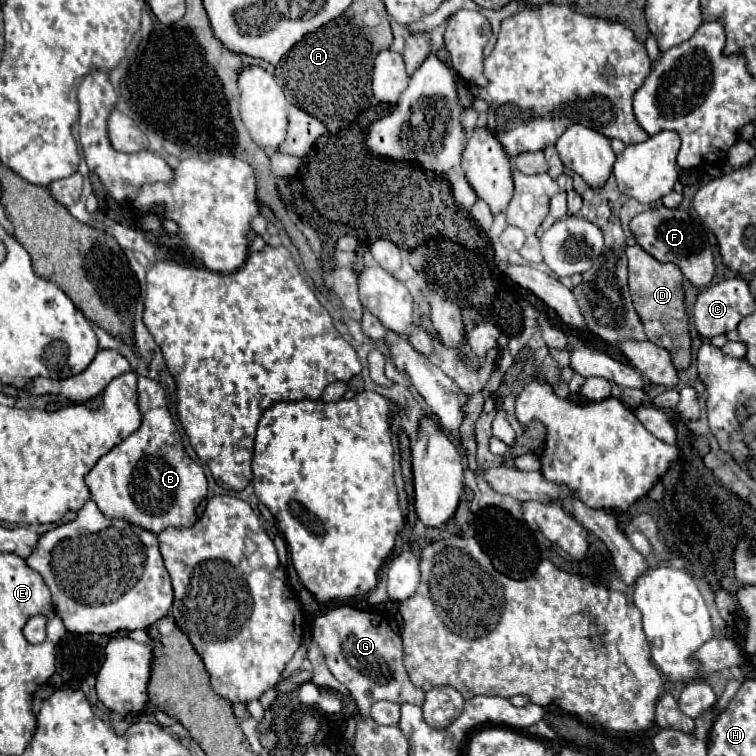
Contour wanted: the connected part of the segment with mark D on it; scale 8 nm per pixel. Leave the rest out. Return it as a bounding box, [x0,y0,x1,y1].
[625,245,691,371]

